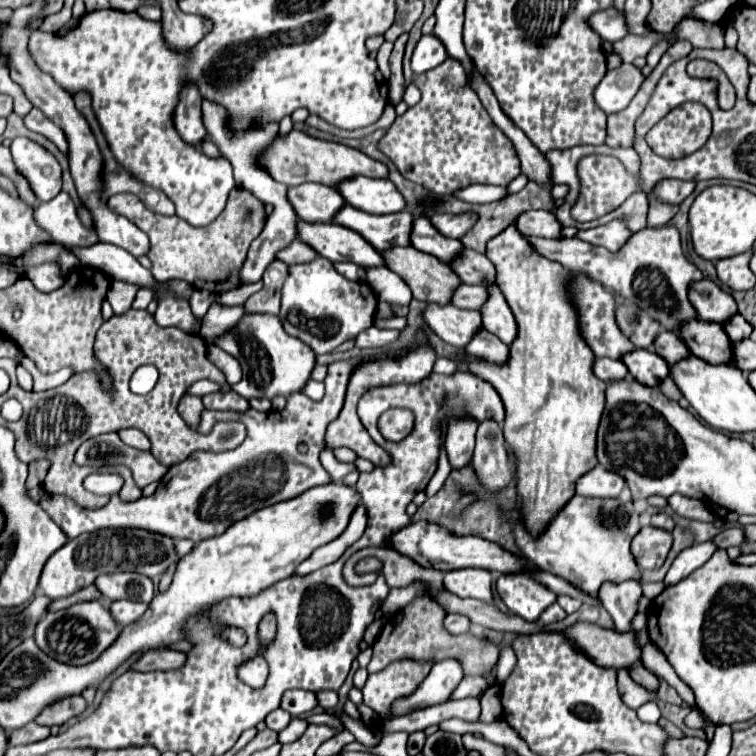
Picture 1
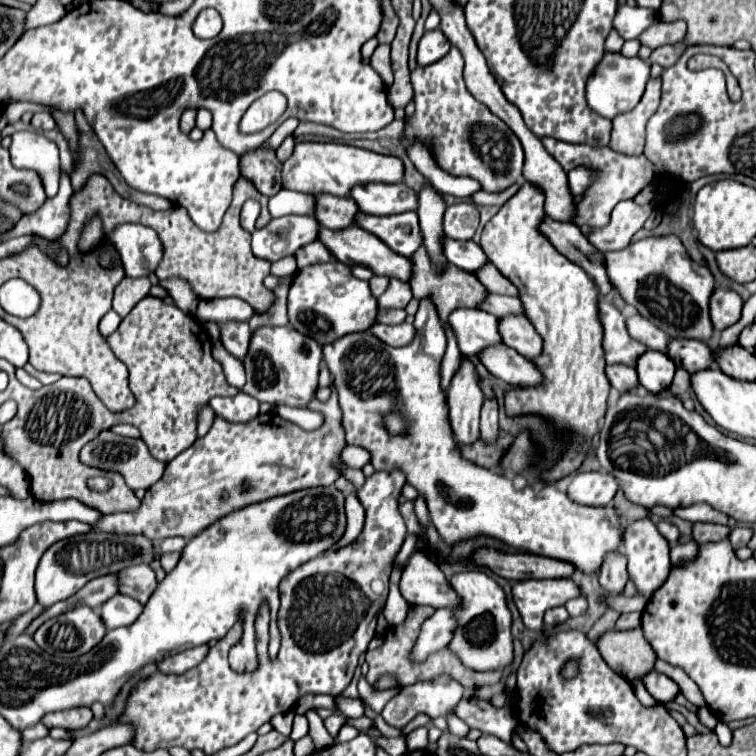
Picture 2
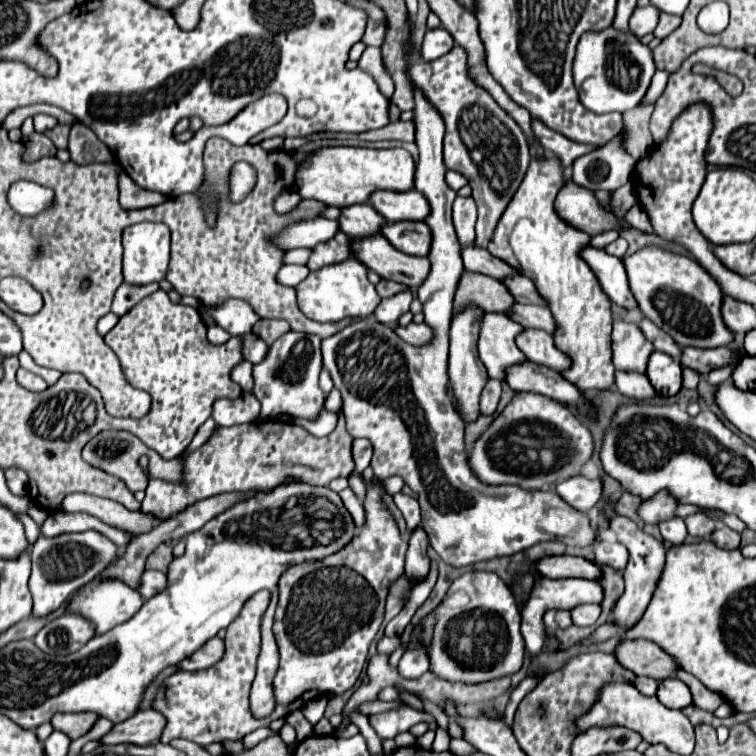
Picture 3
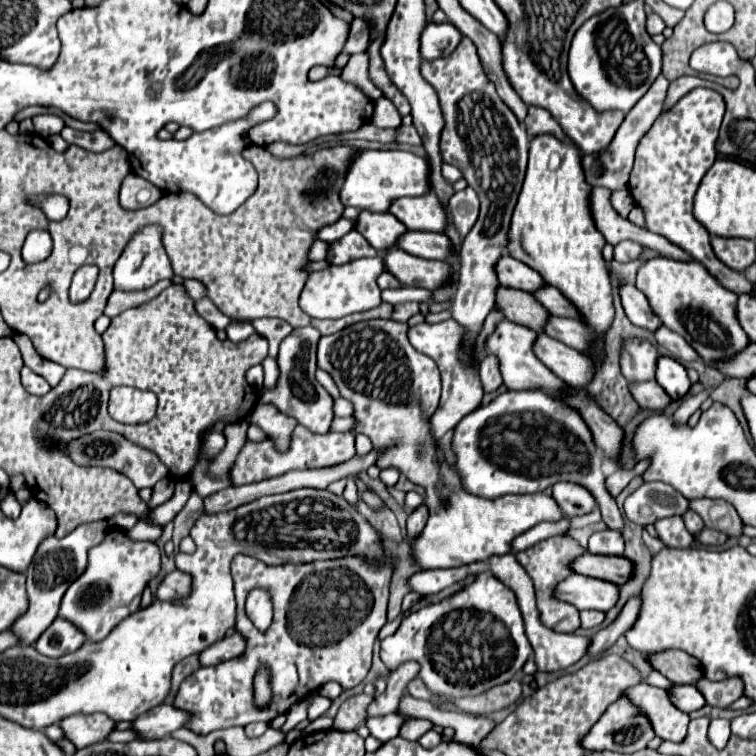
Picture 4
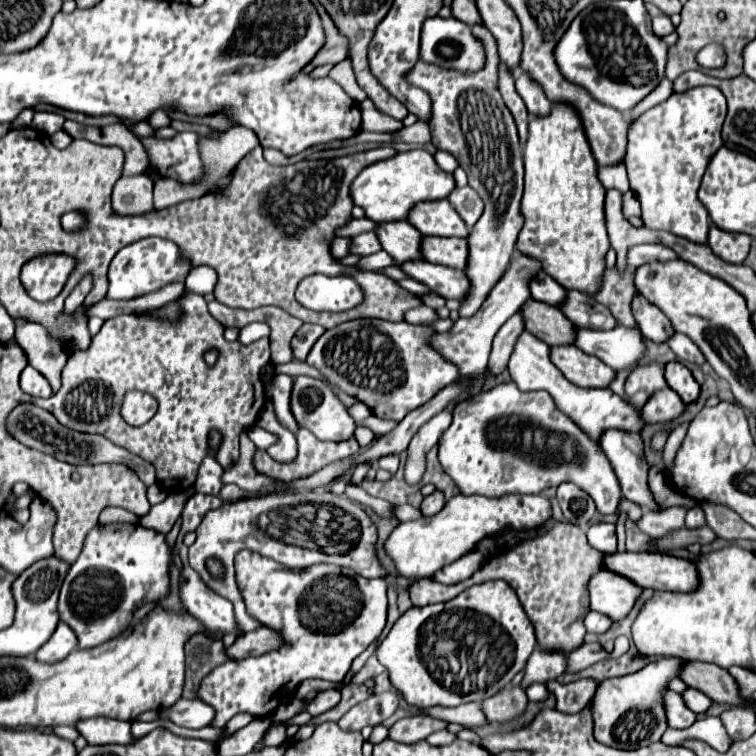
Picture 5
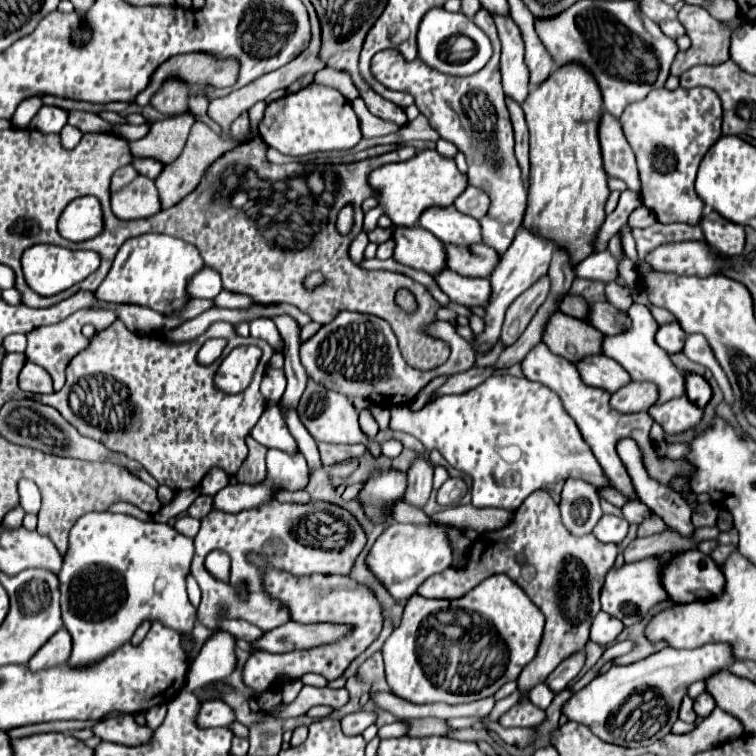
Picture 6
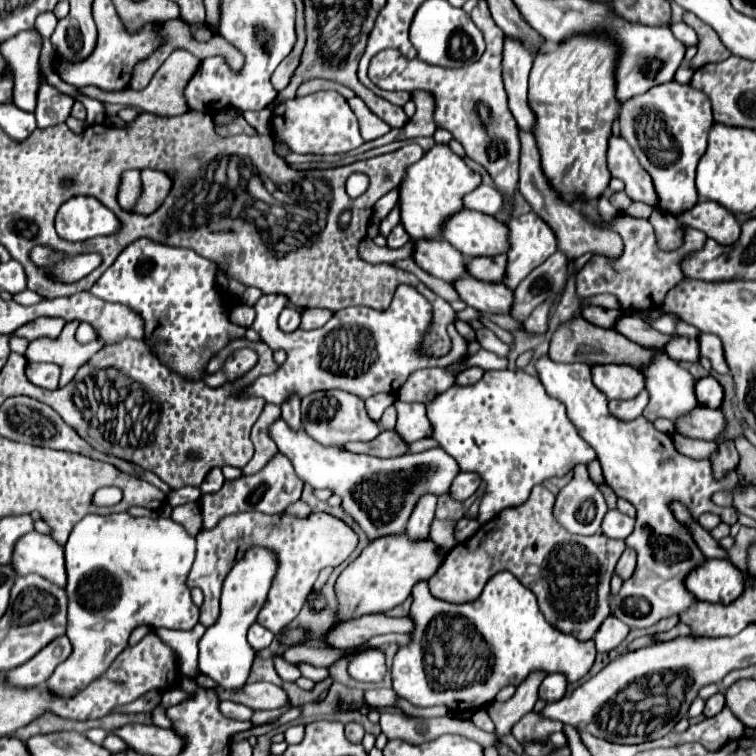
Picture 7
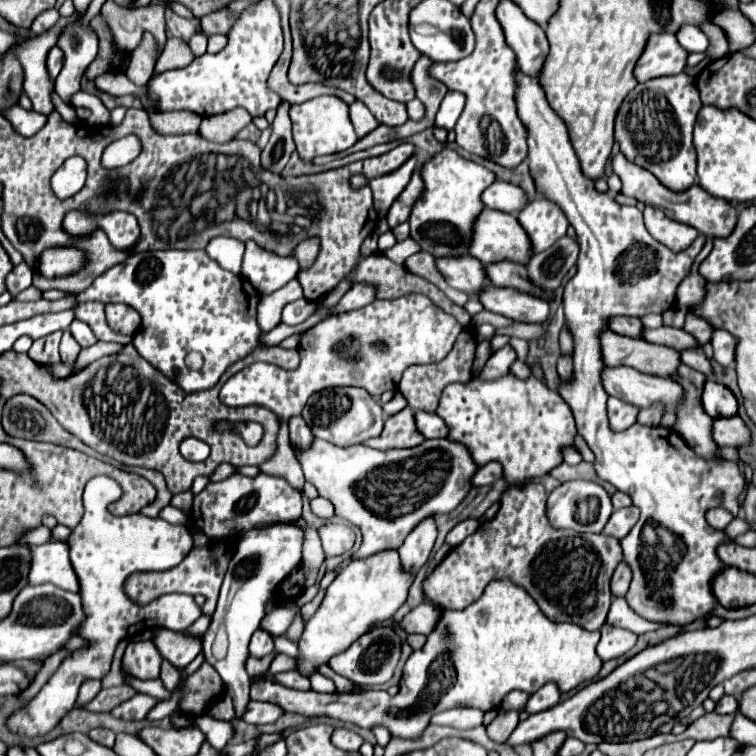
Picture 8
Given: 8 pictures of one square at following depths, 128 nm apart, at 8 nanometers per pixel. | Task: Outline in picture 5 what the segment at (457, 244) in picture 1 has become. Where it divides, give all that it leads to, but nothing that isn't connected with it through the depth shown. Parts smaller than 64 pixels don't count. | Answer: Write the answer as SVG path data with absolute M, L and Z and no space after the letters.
M544 270L530 282L532 298L538 302L546 302L550 306L560 306L566 300L568 290L564 290L562 284L558 284L552 276L548 276Z

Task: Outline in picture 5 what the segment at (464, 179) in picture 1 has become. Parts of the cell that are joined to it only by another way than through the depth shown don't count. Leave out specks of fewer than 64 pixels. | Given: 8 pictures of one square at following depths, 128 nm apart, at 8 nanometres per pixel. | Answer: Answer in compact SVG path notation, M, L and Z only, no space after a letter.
M484 24L472 26L474 36L484 42L486 48L486 66L474 74L462 74L458 70L444 70L434 64L426 64L422 60L416 62L412 72L408 72L406 80L428 92L432 100L432 116L430 130L432 142L440 150L448 150L456 156L460 166L468 174L468 184L480 194L486 208L476 226L468 236L468 268L466 276L472 282L468 296L462 302L460 316L470 318L482 306L490 288L500 280L508 262L512 260L516 238L524 224L524 216L520 212L522 188L524 188L524 164L522 150L518 144L518 130L512 114L508 112L500 92L498 92L498 48L496 38Z

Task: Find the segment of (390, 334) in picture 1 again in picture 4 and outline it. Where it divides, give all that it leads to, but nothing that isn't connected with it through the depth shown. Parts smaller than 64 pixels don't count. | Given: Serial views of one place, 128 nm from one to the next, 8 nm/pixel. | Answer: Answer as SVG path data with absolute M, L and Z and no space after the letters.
M450 318L440 324L412 326L408 330L408 338L410 338L410 344L418 352L434 358L442 372L442 398L430 420L432 436L436 436L440 440L448 430L452 430L462 420L462 416L466 416L476 406L480 406L482 396L484 396L484 390L480 384L480 374L478 374L478 368L476 368L476 372L468 372L462 368L464 364L460 364L460 340L464 340L464 328L460 328L460 324L456 324L456 320Z

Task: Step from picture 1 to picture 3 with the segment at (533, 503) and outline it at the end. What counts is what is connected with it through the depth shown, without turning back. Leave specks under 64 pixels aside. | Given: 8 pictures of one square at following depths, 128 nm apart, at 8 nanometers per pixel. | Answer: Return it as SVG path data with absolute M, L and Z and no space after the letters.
M544 154L544 160L530 160L530 168L502 214L498 228L488 244L488 250L516 266L520 274L534 280L538 292L548 300L558 330L554 334L556 346L572 358L572 368L562 376L576 384L580 390L608 390L614 384L612 364L612 302L600 288L596 274L588 268L580 252L590 246L586 232L572 228L572 224L556 216L556 192L564 186L564 166L556 156Z

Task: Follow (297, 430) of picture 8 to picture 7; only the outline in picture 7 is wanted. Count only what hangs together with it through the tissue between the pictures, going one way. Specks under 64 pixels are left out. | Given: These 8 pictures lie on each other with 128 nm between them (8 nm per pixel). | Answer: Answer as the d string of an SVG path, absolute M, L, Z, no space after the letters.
M292 396L288 402L282 404L282 420L292 428L292 430L300 430L300 398Z

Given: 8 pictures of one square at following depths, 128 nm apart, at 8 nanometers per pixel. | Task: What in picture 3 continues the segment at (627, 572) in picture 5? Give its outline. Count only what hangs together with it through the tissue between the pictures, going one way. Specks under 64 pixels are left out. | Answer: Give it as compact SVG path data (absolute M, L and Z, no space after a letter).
M544 556L534 564L534 570L544 578L602 578L600 566L582 556Z

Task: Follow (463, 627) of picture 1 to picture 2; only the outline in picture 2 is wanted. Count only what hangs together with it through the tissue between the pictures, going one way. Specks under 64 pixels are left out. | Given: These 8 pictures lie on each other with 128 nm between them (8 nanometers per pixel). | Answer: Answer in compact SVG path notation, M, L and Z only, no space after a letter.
M438 608L420 628L420 636L412 648L412 662L422 664L430 654L444 648L456 628L454 614L448 608Z

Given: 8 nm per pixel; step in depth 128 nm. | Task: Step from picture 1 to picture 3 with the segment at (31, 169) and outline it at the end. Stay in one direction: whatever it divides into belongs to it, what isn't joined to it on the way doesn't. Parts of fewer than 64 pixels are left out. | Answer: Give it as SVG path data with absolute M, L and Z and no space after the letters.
M34 132L32 136L28 136L24 140L24 144L26 144L24 160L38 160L42 156L54 156L56 154L56 146L52 144L52 140L46 134Z

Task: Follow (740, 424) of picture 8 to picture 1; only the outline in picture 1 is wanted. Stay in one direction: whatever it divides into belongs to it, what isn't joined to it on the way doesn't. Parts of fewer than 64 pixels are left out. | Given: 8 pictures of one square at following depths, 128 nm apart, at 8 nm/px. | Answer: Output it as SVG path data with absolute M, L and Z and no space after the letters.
M596 358L594 362L594 374L604 380L604 382L612 382L612 380L624 380L628 376L628 368L624 368L622 360L610 360L610 358Z

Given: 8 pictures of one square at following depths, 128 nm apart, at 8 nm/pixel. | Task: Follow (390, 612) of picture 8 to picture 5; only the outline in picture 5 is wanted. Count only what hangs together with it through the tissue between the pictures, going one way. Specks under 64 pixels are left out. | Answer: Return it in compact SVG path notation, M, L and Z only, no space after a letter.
M458 494L454 496L454 500L448 500L436 516L430 516L428 520L400 522L384 542L384 550L390 556L400 578L428 578L452 560L458 560L462 554L470 552L484 536L496 534L504 526L512 526L514 530L530 530L546 522L550 516L550 502L540 494L502 498Z

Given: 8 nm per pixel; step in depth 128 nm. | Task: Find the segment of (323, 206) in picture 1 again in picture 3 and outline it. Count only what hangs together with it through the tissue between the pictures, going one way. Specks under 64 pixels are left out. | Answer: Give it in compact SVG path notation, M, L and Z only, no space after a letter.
M354 204L354 206L344 208L338 222L340 222L340 230L352 238L376 236L376 232L380 232L380 228L388 224L372 208L372 204Z

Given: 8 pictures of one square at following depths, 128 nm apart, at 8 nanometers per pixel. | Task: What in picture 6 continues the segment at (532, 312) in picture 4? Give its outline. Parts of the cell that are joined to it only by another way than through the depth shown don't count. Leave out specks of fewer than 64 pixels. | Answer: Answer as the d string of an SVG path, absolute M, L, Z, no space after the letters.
M556 312L544 330L542 342L568 362L580 362L586 356L602 354L604 334L584 320L576 320L564 312Z

